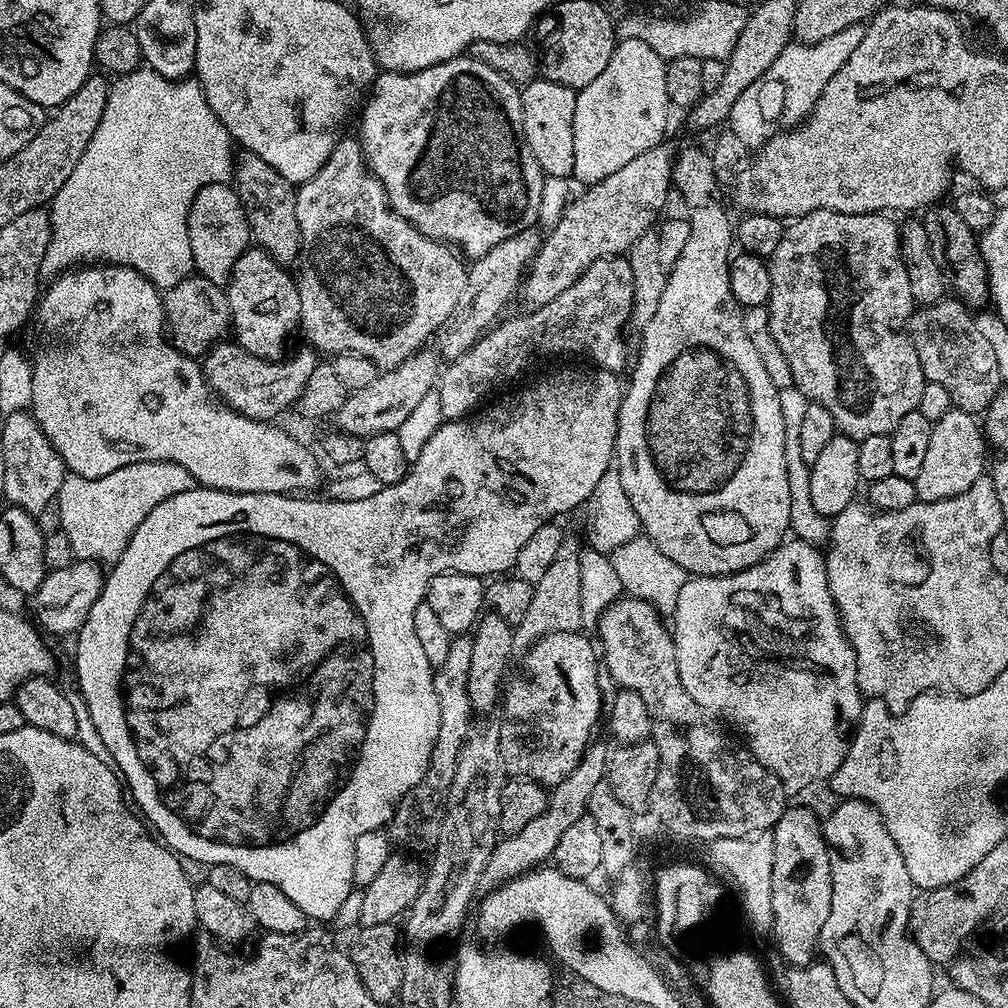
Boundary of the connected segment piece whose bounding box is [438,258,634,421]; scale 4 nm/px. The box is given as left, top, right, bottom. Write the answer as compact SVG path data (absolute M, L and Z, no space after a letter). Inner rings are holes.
M627 259L599 260L582 273L574 286L562 290L554 302L532 308L525 316L518 316L509 324L499 323L485 332L473 348L466 350L462 358L451 361L438 377L444 420L459 420L479 409L480 399L487 392L514 379L535 356L585 356L593 360L596 368L619 373L628 356L624 327L627 329L632 319L633 294Z

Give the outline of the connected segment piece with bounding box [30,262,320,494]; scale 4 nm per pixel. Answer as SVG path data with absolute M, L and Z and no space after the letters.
M107 262L97 263L95 266L76 266L67 272L61 272L59 276L51 281L52 284L43 289L42 295L39 297L38 303L34 309L34 322L36 318L36 356L34 355L34 363L32 365L32 373L34 374L34 394L32 395L32 407L30 413L36 420L38 426L44 431L46 438L50 438L50 442L54 446L54 450L58 450L58 454L64 459L65 469L71 475L81 476L82 478L102 478L106 474L114 474L114 470L122 470L122 466L130 466L134 462L146 462L147 460L169 460L170 462L178 462L182 466L186 466L186 470L190 470L190 474L196 479L197 485L206 488L221 488L224 492L282 492L285 494L304 494L307 488L312 488L320 480L320 468L316 465L316 456L304 444L299 444L294 437L288 432L283 432L277 425L272 422L263 420L251 420L242 414L238 414L233 408L229 408L227 404L218 403L217 397L211 388L208 387L208 379L204 377L203 367L193 357L184 355L173 346L171 339L166 335L166 321L164 318L164 297L161 289L157 288L142 274L138 274L138 270L127 268L121 264L110 264Z

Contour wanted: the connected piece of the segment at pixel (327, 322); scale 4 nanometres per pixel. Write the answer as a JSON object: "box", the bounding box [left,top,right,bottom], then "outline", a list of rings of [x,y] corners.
{"box":[294,138,468,370],"outline":[[[341,138],[336,143],[336,149],[330,154],[330,158],[322,166],[322,170],[318,174],[314,174],[314,178],[310,178],[305,184],[296,188],[296,205],[298,206],[298,230],[300,231],[300,254],[298,257],[300,273],[297,271],[294,279],[300,299],[299,327],[302,332],[304,328],[304,336],[309,340],[305,341],[321,353],[324,351],[332,352],[331,354],[341,352],[362,354],[366,358],[370,358],[370,362],[374,362],[377,369],[380,370],[398,366],[402,362],[406,362],[406,358],[410,358],[415,352],[421,351],[427,345],[424,343],[427,340],[429,343],[435,337],[442,322],[446,322],[446,318],[450,318],[450,310],[454,310],[454,306],[466,286],[468,268],[466,264],[463,264],[465,261],[462,259],[461,253],[455,247],[445,244],[443,240],[431,240],[410,222],[406,222],[406,218],[402,218],[388,207],[384,187],[380,184],[379,178],[369,172],[367,164],[364,163],[364,156],[360,153],[360,141],[356,138],[352,138],[352,140]]]}

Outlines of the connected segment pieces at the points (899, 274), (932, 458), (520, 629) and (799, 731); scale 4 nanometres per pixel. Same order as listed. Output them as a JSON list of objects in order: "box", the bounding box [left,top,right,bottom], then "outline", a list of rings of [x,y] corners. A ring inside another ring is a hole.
[{"box":[766,208,926,442],"outline":[[[823,208],[817,212],[807,212],[804,216],[793,219],[784,229],[784,236],[778,246],[767,257],[766,263],[770,274],[770,294],[768,295],[768,325],[778,342],[778,350],[786,354],[786,362],[790,362],[790,374],[794,387],[813,404],[826,406],[834,418],[837,429],[843,435],[859,442],[870,438],[870,434],[889,435],[906,418],[908,412],[915,412],[920,407],[922,390],[926,383],[924,371],[918,362],[918,350],[914,350],[914,342],[908,335],[908,319],[914,311],[914,301],[910,294],[910,278],[906,274],[906,266],[900,257],[900,232],[897,221],[883,212],[862,212],[846,214],[831,212]]]},{"box":[915,406,986,502],"outline":[[[953,406],[949,412],[942,414],[942,418],[938,418],[932,425],[928,453],[915,481],[917,501],[938,502],[970,490],[970,486],[974,486],[974,482],[985,475],[984,448],[986,441],[982,424],[973,413],[963,412]]]},{"box":[512,534,586,653],"outline":[[[572,534],[565,535],[562,546],[558,546],[554,562],[550,562],[546,574],[542,574],[542,578],[538,578],[538,582],[533,584],[533,601],[527,607],[526,614],[512,629],[513,653],[527,652],[546,634],[579,632],[585,627],[586,621],[582,614],[581,551],[582,545],[572,537]]]},{"box":[670,538,864,793],"outline":[[[792,538],[775,548],[766,558],[741,572],[725,576],[692,576],[678,593],[676,608],[670,614],[670,631],[676,647],[678,674],[682,678],[682,686],[686,686],[686,694],[690,694],[690,698],[694,698],[700,708],[719,718],[725,725],[733,724],[745,736],[743,739],[752,757],[780,779],[785,793],[800,792],[811,784],[823,785],[834,774],[834,770],[842,766],[848,753],[850,733],[864,711],[864,700],[856,677],[856,655],[844,627],[840,625],[836,603],[830,594],[824,556],[817,545]]]}]

